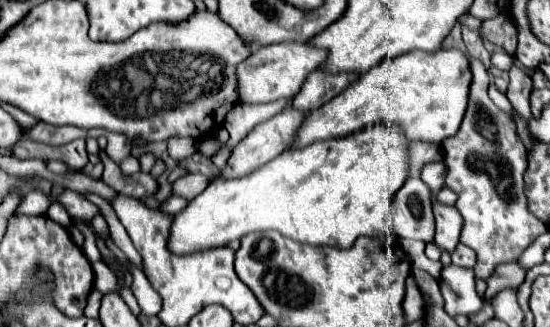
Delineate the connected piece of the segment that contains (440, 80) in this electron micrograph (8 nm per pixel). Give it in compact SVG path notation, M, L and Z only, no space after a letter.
M439 48L435 52L423 52L423 50L411 50L395 60L385 60L379 66L371 68L369 72L361 74L357 82L353 82L349 88L345 88L339 96L335 96L331 102L323 104L321 108L313 110L303 126L299 128L297 142L293 148L309 146L317 140L327 138L339 138L349 136L357 130L367 128L369 124L379 122L397 122L403 130L407 140L421 140L421 142L443 142L445 138L451 138L457 134L465 108L467 108L467 96L469 96L469 84L471 84L471 68L469 58L465 52L457 48Z

